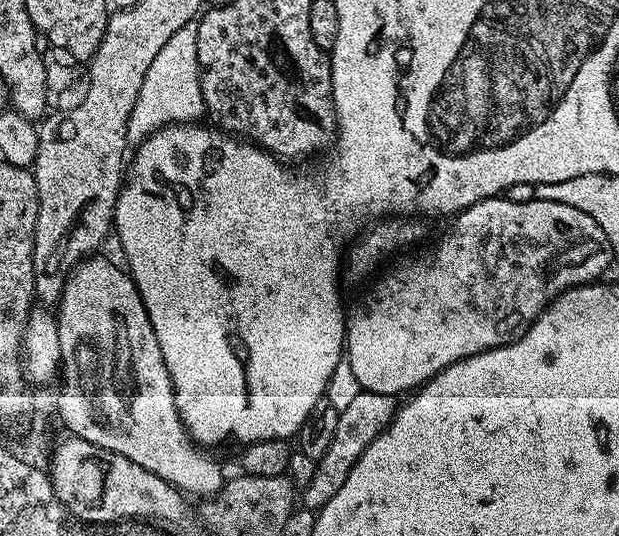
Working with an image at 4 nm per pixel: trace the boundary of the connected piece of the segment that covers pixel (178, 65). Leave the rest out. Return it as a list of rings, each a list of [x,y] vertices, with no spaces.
[[[196,22],[181,27],[170,37],[168,43],[165,43],[157,53],[157,58],[150,64],[127,124],[127,138],[130,142],[143,141],[151,133],[166,125],[193,123],[204,116],[206,109],[204,96],[201,95],[200,71],[197,63],[196,27]]]

